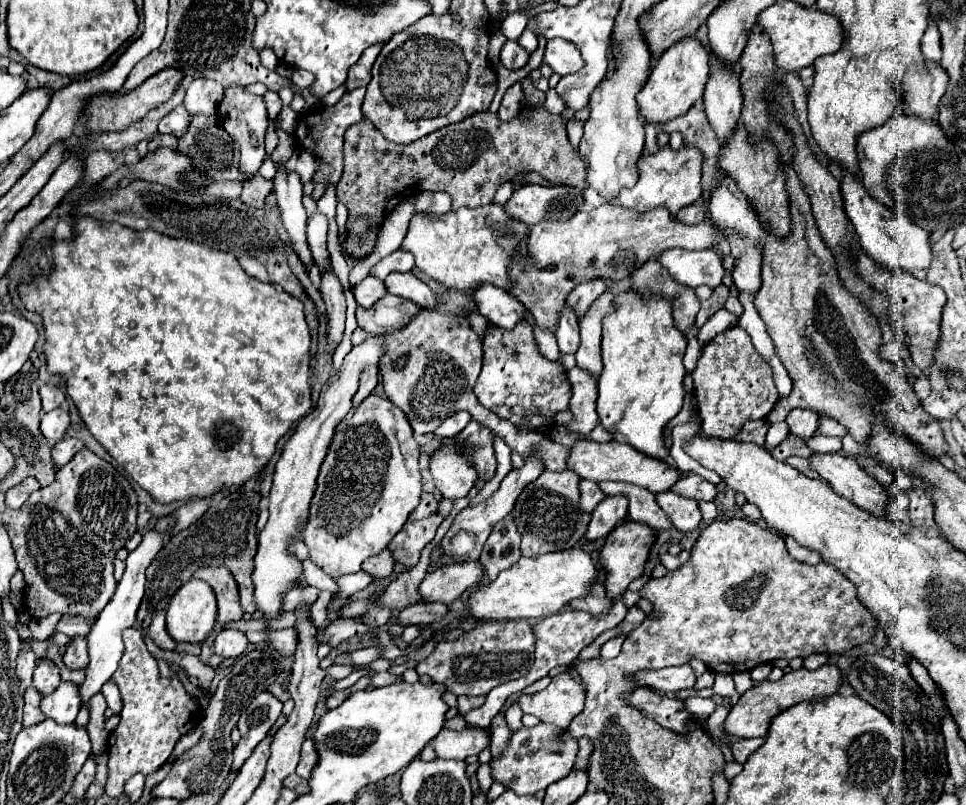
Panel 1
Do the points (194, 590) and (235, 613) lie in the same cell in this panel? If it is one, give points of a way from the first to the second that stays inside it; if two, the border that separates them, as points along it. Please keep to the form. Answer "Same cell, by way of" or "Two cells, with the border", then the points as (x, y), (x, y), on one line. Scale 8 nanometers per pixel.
Two cells, with the border (194, 578), (206, 581), (213, 588), (214, 594), (216, 595), (218, 609), (216, 623)

